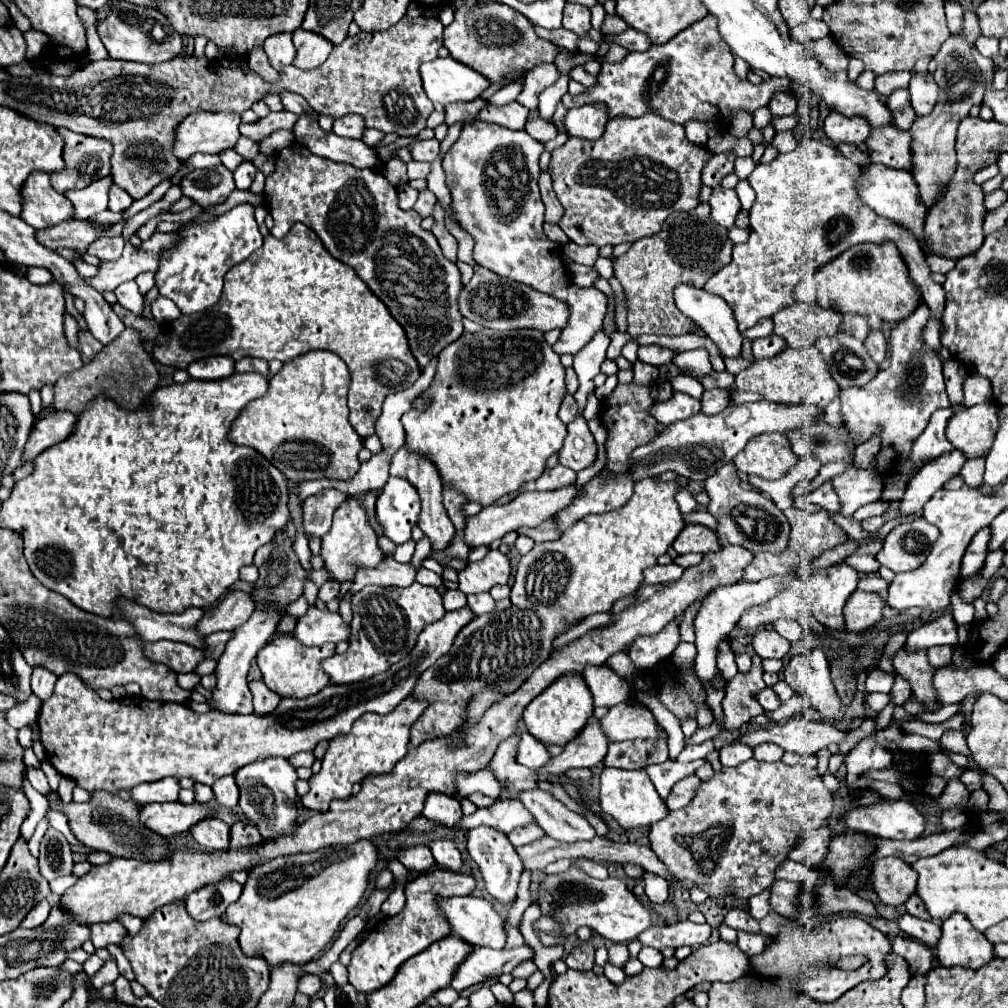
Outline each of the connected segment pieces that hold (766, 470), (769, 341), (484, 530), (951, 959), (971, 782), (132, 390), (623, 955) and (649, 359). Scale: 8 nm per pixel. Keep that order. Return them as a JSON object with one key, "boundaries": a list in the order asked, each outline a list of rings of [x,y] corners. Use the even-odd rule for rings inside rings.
{"boundaries":[[[[765,433],[755,441],[749,441],[733,461],[741,473],[775,481],[787,475],[787,471],[797,463],[797,455],[783,433]]],[[[769,335],[769,337],[757,339],[753,343],[753,355],[755,355],[755,359],[765,359],[765,357],[771,359],[771,357],[779,355],[785,349],[787,349],[785,341],[781,341],[781,337],[777,337],[777,335]]],[[[569,485],[557,491],[533,491],[533,493],[521,493],[517,495],[511,503],[507,505],[489,505],[483,507],[477,515],[467,517],[465,521],[465,529],[463,529],[463,541],[469,547],[477,547],[477,545],[489,545],[495,539],[501,539],[503,535],[507,535],[509,531],[517,531],[519,527],[537,527],[543,521],[547,521],[553,513],[557,513],[559,509],[563,509],[565,505],[569,505],[575,497],[579,495],[579,487],[577,485]]],[[[953,913],[953,917],[941,925],[935,957],[943,967],[959,965],[979,969],[985,963],[983,959],[995,957],[995,949],[981,931],[973,929],[965,915]]],[[[963,771],[963,775],[961,775],[961,783],[963,783],[969,791],[981,789],[981,777],[979,777],[977,771]]],[[[125,329],[115,341],[105,345],[95,355],[93,361],[89,361],[79,371],[73,371],[61,377],[61,381],[57,381],[53,405],[59,411],[71,411],[73,415],[79,415],[81,411],[85,411],[87,403],[99,391],[105,391],[109,393],[109,397],[119,401],[125,409],[137,409],[137,405],[143,403],[145,395],[153,393],[157,385],[159,385],[159,371],[141,339],[141,333],[135,333],[135,329]]],[[[617,943],[617,945],[611,945],[611,947],[609,947],[609,959],[607,959],[607,963],[617,965],[619,969],[623,969],[623,965],[625,965],[627,961],[629,961],[629,951],[627,951],[627,945]]],[[[647,345],[647,347],[639,347],[639,361],[643,363],[649,363],[649,365],[655,365],[655,367],[661,367],[665,363],[669,363],[673,357],[675,357],[675,351],[671,349],[663,349],[659,345]]]]}

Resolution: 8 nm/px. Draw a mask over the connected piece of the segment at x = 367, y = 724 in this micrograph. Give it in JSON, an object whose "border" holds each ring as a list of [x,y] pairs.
{"border":[[[407,697],[387,715],[367,713],[359,717],[347,735],[337,735],[335,739],[331,739],[321,759],[321,771],[311,775],[311,789],[301,797],[301,803],[313,811],[325,811],[329,809],[329,803],[333,799],[349,797],[353,785],[361,783],[365,777],[369,777],[369,773],[389,773],[389,769],[393,769],[393,765],[397,765],[397,761],[405,757],[409,743],[409,727],[425,709],[425,701],[415,701],[413,697]]]}

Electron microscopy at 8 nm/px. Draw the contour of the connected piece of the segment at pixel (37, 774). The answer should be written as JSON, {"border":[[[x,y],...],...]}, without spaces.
{"border":[[[27,767],[27,779],[39,793],[48,795],[50,792],[49,781],[39,767]]]}

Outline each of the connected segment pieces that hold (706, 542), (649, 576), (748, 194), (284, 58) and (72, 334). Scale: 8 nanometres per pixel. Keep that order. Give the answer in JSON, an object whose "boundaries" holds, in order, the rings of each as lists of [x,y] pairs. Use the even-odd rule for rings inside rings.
{"boundaries":[[[[689,523],[679,537],[673,543],[673,549],[683,555],[683,553],[711,553],[711,551],[719,551],[719,539],[717,533],[711,531],[709,527],[697,525],[697,523]]],[[[677,563],[647,567],[647,569],[643,571],[643,575],[645,575],[643,585],[659,585],[659,583],[671,583],[671,581],[677,581],[677,579],[681,579],[683,571],[685,571],[685,569],[683,569],[681,565],[677,565]]],[[[743,179],[743,181],[739,181],[739,183],[737,183],[735,191],[737,191],[739,199],[741,199],[743,209],[745,209],[745,211],[749,211],[749,209],[751,209],[751,205],[753,205],[753,201],[755,201],[755,189],[751,187],[751,183],[749,183],[747,179]]],[[[277,33],[273,37],[267,37],[263,49],[265,49],[267,57],[269,57],[269,63],[277,71],[281,71],[285,65],[291,65],[293,57],[297,55],[295,45],[291,41],[291,33]]],[[[65,311],[65,335],[68,340],[68,343],[74,347],[78,347],[78,330],[79,326],[77,321]]]]}

